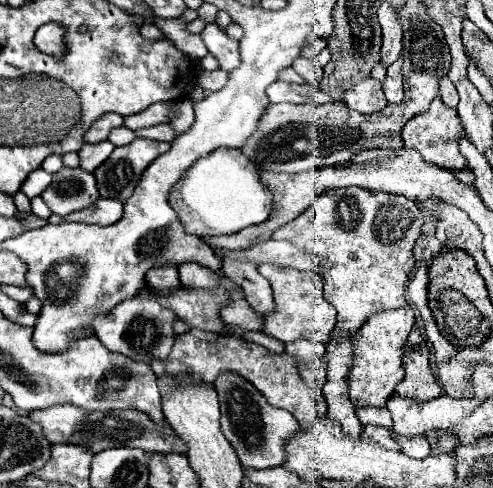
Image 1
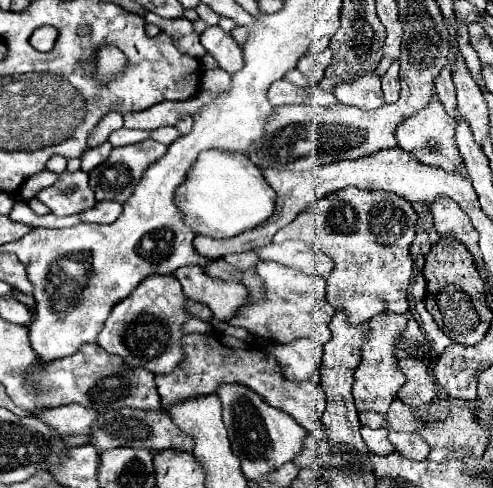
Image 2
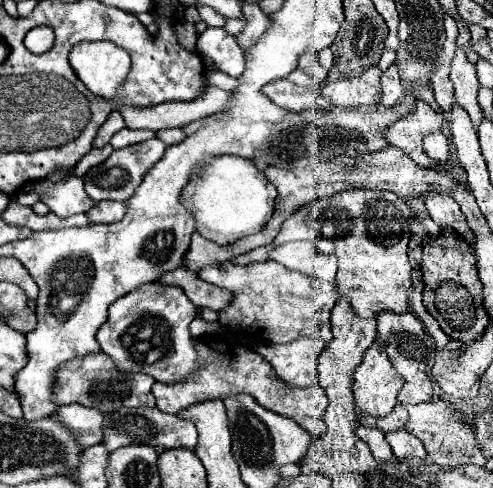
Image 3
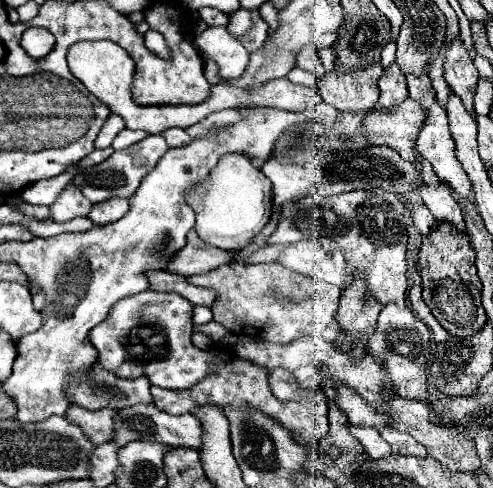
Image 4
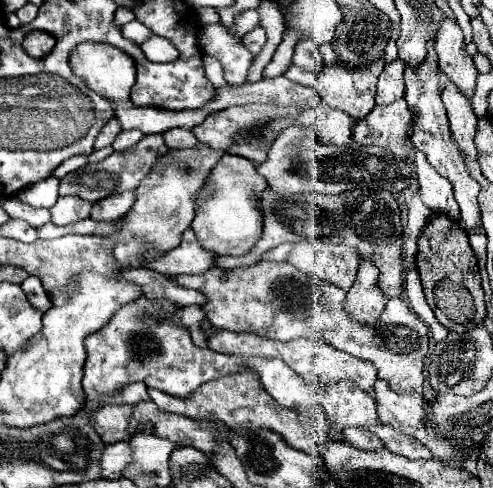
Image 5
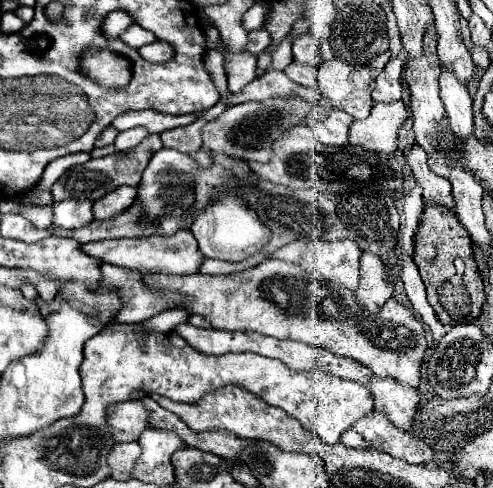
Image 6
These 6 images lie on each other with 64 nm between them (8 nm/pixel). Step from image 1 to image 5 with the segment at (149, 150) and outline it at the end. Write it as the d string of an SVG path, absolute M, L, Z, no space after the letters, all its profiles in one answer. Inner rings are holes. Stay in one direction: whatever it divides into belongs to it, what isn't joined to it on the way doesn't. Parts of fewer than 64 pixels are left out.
M162 134L144 136L134 148L126 152L113 152L102 162L94 162L94 164L90 162L84 168L78 168L70 172L68 176L64 176L60 182L60 196L80 196L88 202L98 202L110 194L118 194L124 190L136 190L140 182L150 174L152 166L156 164L156 158L164 152L168 152L168 148L162 140Z

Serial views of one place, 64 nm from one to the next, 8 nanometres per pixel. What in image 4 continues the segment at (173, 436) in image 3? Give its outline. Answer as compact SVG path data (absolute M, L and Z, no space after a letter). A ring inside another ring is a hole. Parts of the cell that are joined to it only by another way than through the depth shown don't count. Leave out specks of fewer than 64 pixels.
M136 404L130 408L124 408L118 412L116 418L116 436L114 442L124 446L128 440L152 440L152 442L164 442L172 448L186 446L186 448L202 448L202 424L196 416L172 416L166 412L160 412L154 404Z

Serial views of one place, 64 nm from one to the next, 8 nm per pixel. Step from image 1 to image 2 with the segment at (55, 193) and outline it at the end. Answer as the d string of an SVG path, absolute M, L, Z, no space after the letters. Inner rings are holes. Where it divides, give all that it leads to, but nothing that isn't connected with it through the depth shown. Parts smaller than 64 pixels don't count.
M64 172L60 180L36 194L40 202L44 202L56 216L80 214L96 204L94 194L88 186L86 172Z

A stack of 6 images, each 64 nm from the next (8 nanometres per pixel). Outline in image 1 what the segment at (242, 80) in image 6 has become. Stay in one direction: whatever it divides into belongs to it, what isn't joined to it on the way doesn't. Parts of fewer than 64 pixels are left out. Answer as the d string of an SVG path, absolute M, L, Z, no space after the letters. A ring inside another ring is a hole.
M206 24L202 30L202 42L210 50L210 54L218 60L220 68L226 72L232 72L240 66L240 50L238 42L232 40L224 30L218 28L218 24Z

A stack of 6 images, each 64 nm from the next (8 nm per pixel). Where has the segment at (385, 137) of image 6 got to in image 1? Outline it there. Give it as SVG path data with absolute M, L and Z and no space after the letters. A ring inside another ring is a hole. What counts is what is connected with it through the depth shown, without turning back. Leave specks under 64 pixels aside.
M434 98L428 112L414 116L402 128L402 142L404 142L404 148L412 148L420 152L420 156L430 164L436 164L444 170L462 170L466 166L466 158L458 152L458 146L448 146L448 140L458 140L462 132L464 132L464 126L460 122L458 112L446 108L440 98Z

